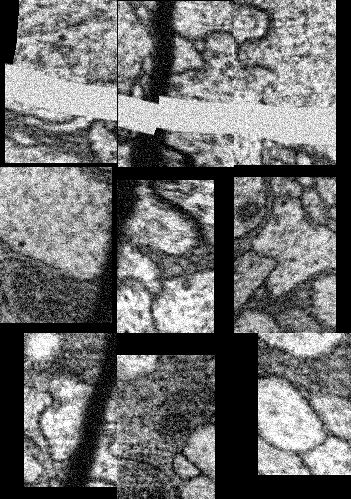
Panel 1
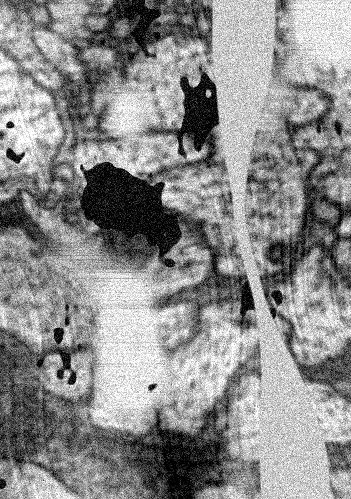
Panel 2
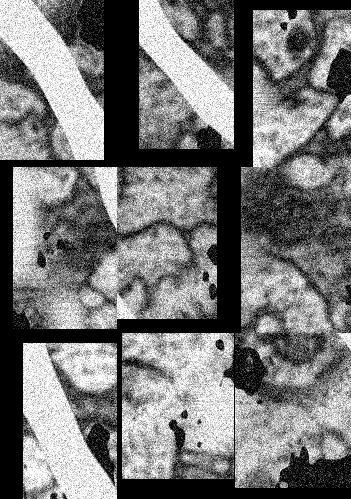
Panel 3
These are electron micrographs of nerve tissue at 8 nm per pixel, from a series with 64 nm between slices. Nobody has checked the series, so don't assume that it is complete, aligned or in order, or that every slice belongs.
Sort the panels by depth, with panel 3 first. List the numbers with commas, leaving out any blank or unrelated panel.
3, 1, 2

